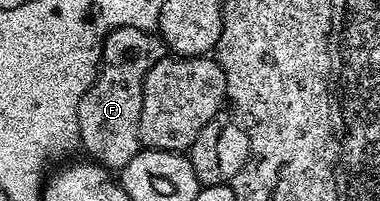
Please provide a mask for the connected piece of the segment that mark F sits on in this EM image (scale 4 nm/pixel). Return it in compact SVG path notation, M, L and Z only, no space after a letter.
M122 27L107 34L102 49L99 76L77 105L77 129L82 150L87 150L86 158L107 168L108 172L118 173L141 150L139 130L145 77L149 69L165 57L165 48L155 31Z

